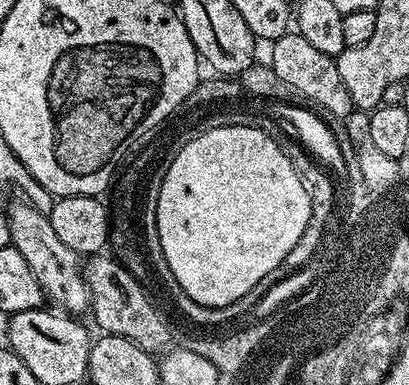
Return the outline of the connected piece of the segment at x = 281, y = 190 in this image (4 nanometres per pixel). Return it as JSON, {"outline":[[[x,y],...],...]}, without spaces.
{"outline":[[[248,125],[222,126],[221,129],[202,133],[193,141],[187,142],[186,146],[182,146],[182,150],[178,151],[174,162],[170,162],[170,166],[166,170],[166,178],[160,180],[156,193],[155,239],[158,241],[158,250],[166,258],[178,286],[182,286],[182,290],[186,294],[190,294],[190,298],[194,298],[194,302],[207,308],[224,309],[226,306],[238,302],[238,298],[242,298],[247,292],[256,292],[260,288],[262,278],[270,275],[282,262],[282,258],[286,258],[286,254],[290,254],[290,250],[294,250],[298,238],[302,238],[302,234],[310,222],[311,213],[310,194],[306,190],[302,178],[298,178],[290,158],[286,158],[281,141],[264,135],[262,129],[251,128]]]}

